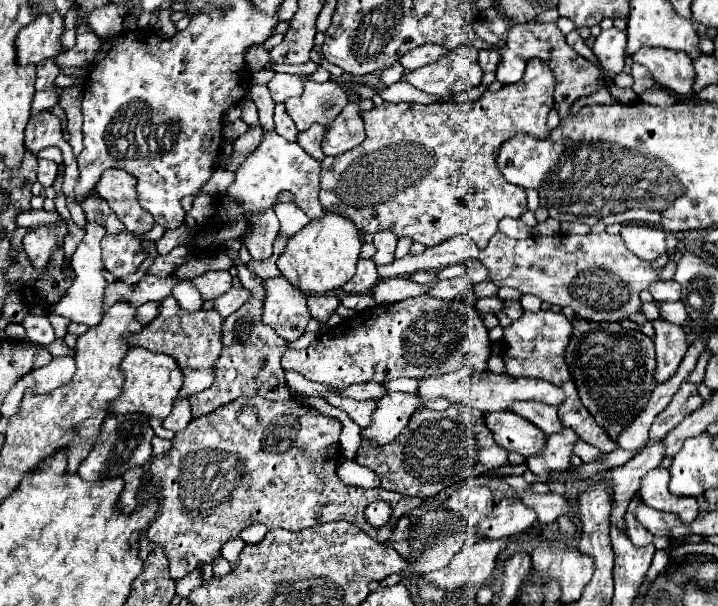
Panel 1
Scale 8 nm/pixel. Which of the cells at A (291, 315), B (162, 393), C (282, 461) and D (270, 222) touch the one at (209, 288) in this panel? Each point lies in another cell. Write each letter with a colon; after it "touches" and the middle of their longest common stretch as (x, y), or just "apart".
A: apart
B: apart
C: apart
D: apart

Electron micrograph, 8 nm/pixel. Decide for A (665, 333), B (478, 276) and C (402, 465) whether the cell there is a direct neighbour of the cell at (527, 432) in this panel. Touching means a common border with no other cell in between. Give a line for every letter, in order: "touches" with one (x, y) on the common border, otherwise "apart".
A: apart
B: apart
C: touches (492, 435)

